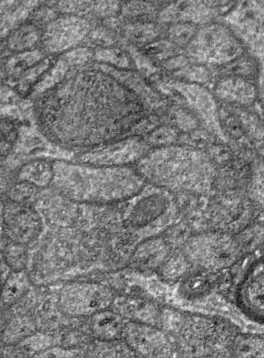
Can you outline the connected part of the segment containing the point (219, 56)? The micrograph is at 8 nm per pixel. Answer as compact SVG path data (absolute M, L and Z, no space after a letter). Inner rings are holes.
M211 23L199 27L182 52L196 64L220 67L244 55L245 48L226 26Z

